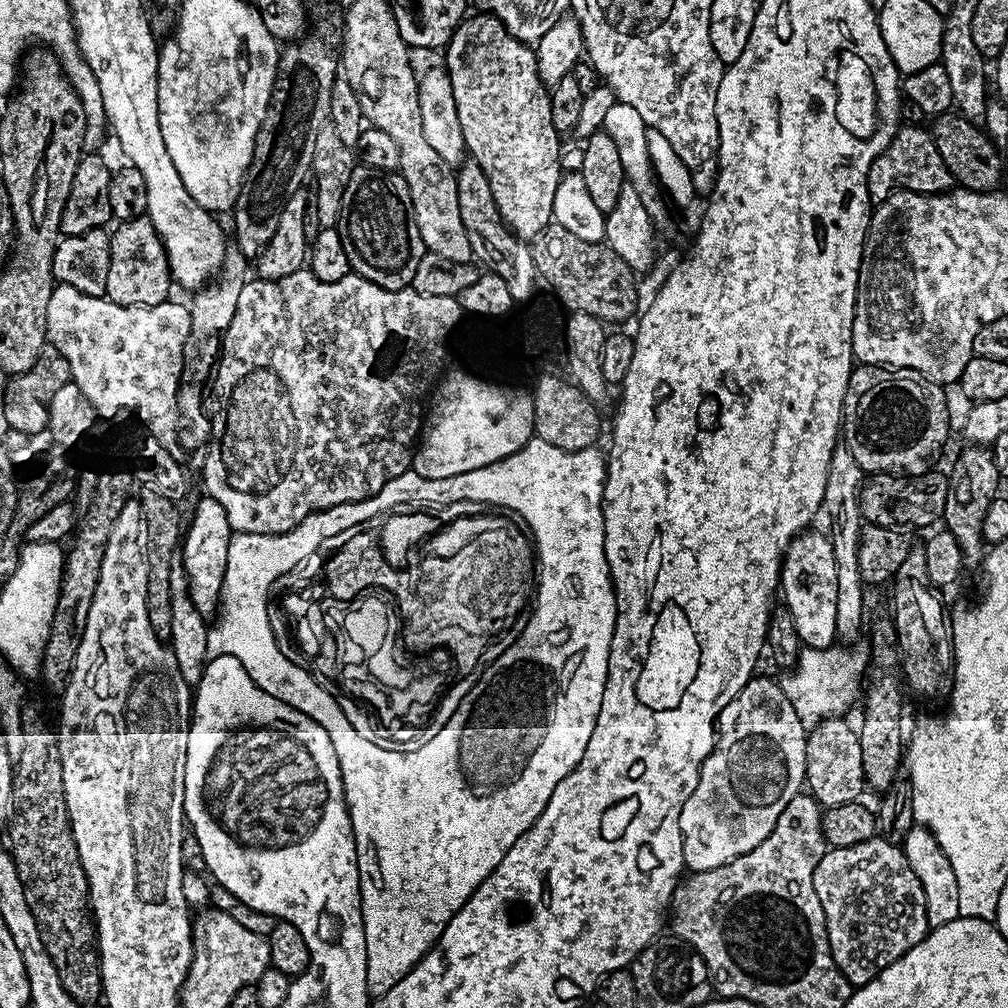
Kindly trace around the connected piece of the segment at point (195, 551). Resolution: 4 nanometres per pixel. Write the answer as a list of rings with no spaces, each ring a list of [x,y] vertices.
[[[207,494],[201,495],[201,500],[192,512],[192,521],[189,524],[187,521],[183,529],[182,547],[178,556],[183,560],[185,574],[188,576],[188,592],[202,617],[212,618],[217,615],[220,591],[226,574],[226,554],[230,550],[233,535],[230,522],[226,522],[226,510],[222,510],[220,503],[214,502],[214,498]]]

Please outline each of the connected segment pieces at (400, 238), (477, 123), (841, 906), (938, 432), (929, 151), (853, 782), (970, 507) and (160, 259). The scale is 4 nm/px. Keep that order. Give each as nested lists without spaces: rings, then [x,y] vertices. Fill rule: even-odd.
[[[353,167],[350,182],[346,182],[346,194],[342,194],[342,210],[336,220],[336,227],[340,229],[348,267],[355,275],[366,278],[391,292],[411,285],[418,262],[426,255],[426,249],[418,234],[418,226],[412,221],[412,199],[399,171]]]
[[[479,15],[461,20],[448,39],[443,63],[454,92],[454,106],[458,108],[467,155],[482,166],[490,182],[496,210],[512,235],[531,242],[543,228],[553,223],[554,190],[558,190],[562,175],[559,166],[562,136],[556,131],[554,118],[550,118],[549,89],[540,80],[535,51],[525,41],[511,36],[496,16]]]
[[[883,838],[858,842],[858,846],[829,847],[814,870],[814,894],[822,902],[830,954],[854,986],[868,984],[930,931],[918,874],[910,870],[903,847]]]
[[[874,364],[853,367],[848,389],[846,390],[846,398],[844,399],[844,414],[842,417],[843,447],[848,448],[850,454],[854,454],[854,462],[858,462],[858,466],[866,474],[880,473],[882,475],[907,477],[922,475],[924,472],[929,471],[928,459],[943,446],[944,439],[948,436],[948,400],[944,397],[944,392],[945,389],[941,385],[930,382],[925,376],[919,376],[917,372],[911,372],[905,368],[881,368]]]
[[[904,126],[896,133],[892,144],[874,162],[868,171],[868,199],[872,202],[885,200],[892,192],[926,192],[935,194],[937,192],[946,192],[953,187],[954,181],[946,162],[942,162],[942,154],[938,154],[938,146],[934,146],[934,138],[931,131],[923,127]]]
[[[833,718],[823,724],[815,725],[807,733],[806,788],[817,804],[833,808],[843,804],[855,804],[866,792],[864,771],[862,770],[862,746],[857,729],[847,724],[847,719]]]
[[[968,446],[968,449],[952,464],[952,472],[948,476],[951,497],[946,502],[943,523],[950,534],[958,542],[964,555],[965,565],[979,565],[986,555],[984,539],[984,518],[986,510],[990,510],[992,501],[997,499],[1002,479],[998,467],[992,461],[992,453],[984,446]]]
[[[147,218],[125,220],[115,225],[116,232],[111,233],[110,270],[106,274],[106,290],[104,296],[129,308],[149,308],[155,304],[163,304],[169,299],[168,256],[164,253],[164,243]]]

